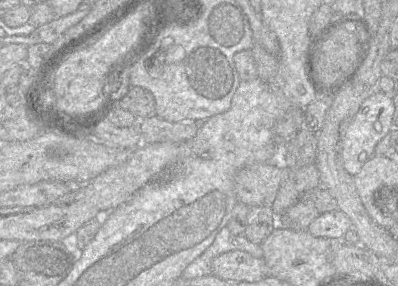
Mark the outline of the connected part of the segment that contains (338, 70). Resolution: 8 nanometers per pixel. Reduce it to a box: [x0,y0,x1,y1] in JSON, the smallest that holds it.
[310,20,365,86]

